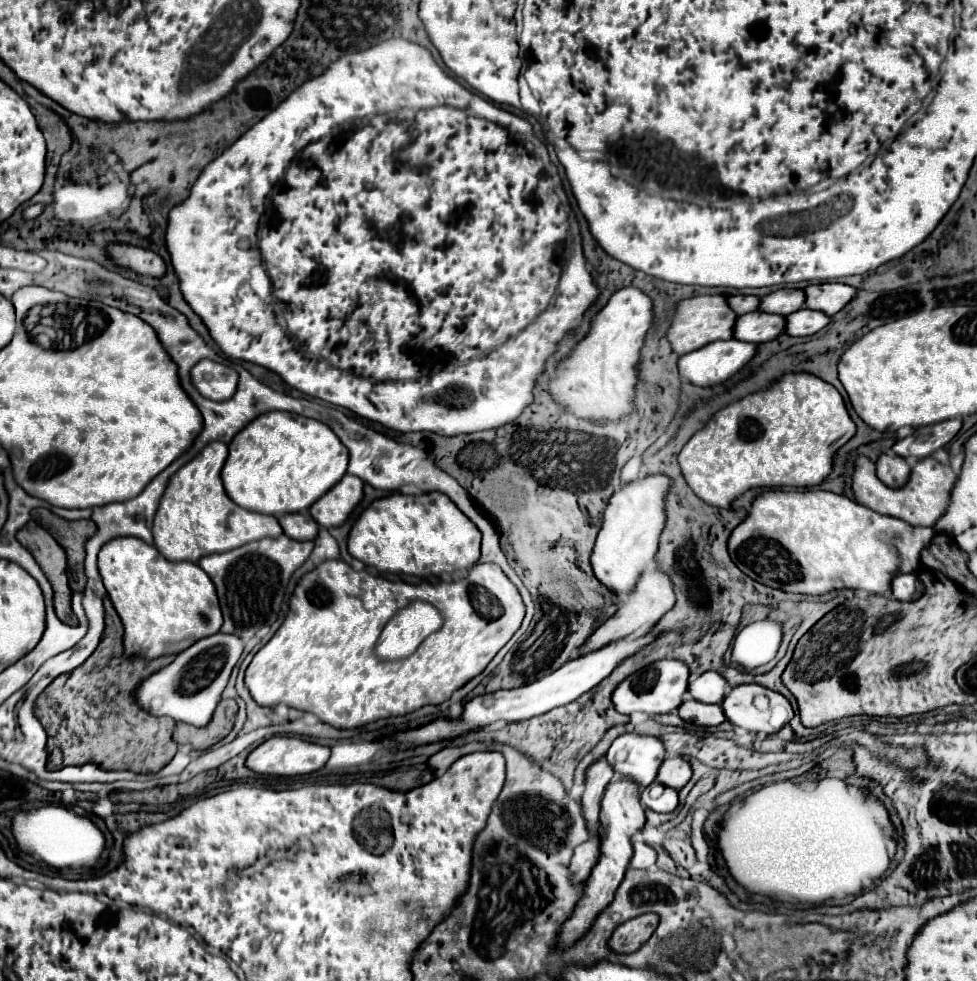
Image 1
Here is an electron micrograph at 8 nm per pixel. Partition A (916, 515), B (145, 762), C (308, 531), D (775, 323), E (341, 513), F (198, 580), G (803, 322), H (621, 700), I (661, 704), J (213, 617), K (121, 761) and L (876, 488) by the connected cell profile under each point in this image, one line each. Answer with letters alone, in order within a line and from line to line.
A L
B K
C
D
E
F J
G
H I

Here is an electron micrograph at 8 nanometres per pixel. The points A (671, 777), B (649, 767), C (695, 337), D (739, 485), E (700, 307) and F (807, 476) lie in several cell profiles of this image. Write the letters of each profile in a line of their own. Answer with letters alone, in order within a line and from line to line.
A
B
C E
D F

